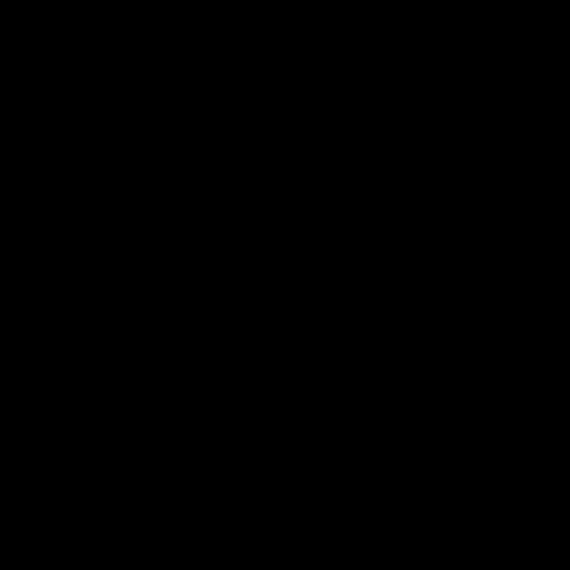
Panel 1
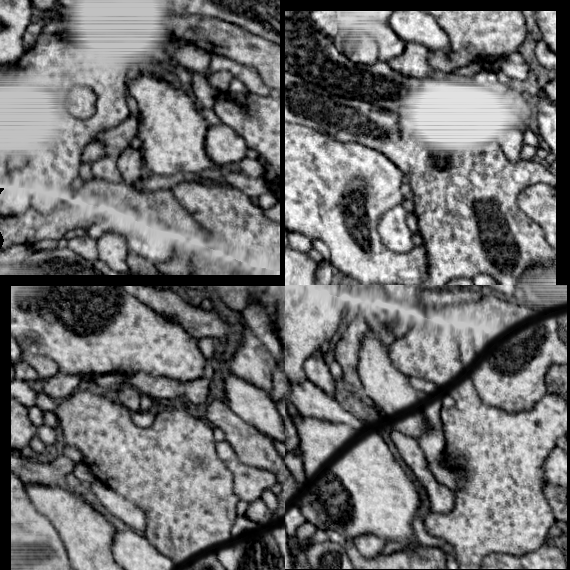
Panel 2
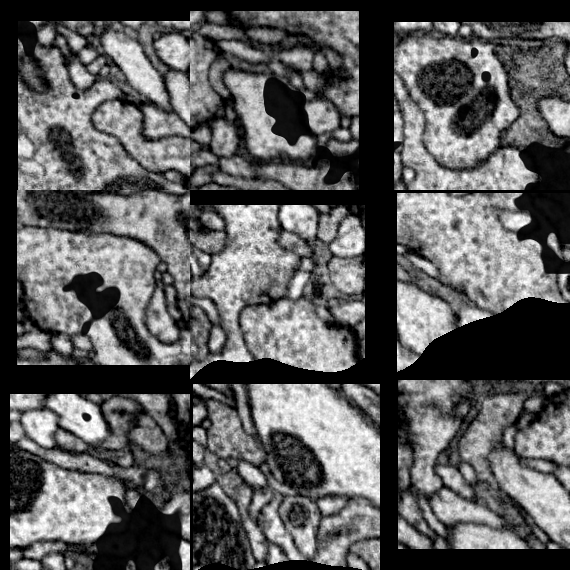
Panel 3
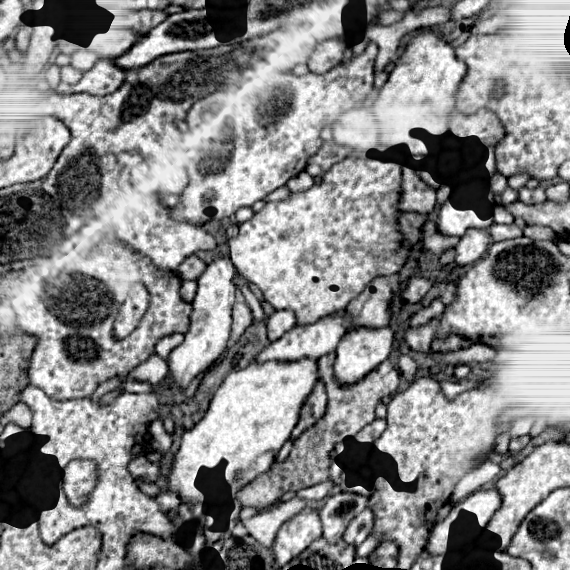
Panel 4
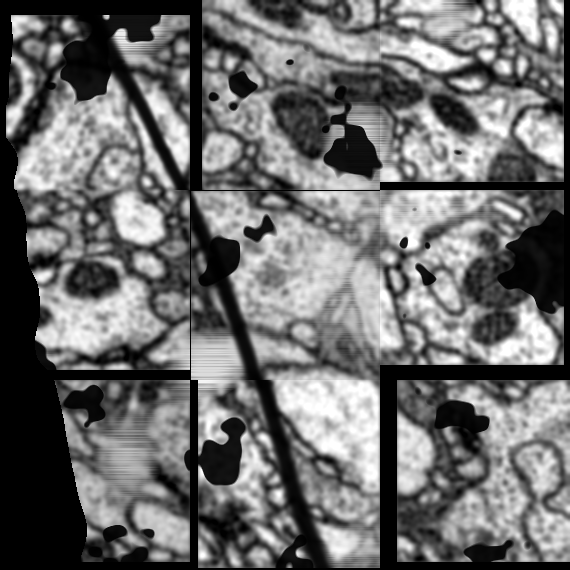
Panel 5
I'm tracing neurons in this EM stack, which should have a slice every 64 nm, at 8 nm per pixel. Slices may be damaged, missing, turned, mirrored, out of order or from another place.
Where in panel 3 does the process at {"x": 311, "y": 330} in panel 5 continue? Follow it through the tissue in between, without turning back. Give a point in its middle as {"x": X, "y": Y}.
{"x": 452, "y": 478}

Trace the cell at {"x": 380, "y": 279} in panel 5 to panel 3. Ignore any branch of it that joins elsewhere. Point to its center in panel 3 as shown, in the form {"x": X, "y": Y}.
{"x": 542, "y": 495}

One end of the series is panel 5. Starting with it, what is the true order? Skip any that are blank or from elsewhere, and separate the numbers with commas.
5, 4, 2, 3

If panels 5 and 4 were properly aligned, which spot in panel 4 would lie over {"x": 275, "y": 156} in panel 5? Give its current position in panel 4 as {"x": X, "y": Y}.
{"x": 305, "y": 140}

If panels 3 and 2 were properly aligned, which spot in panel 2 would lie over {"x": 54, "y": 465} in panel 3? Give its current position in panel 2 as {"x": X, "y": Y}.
{"x": 139, "y": 298}

